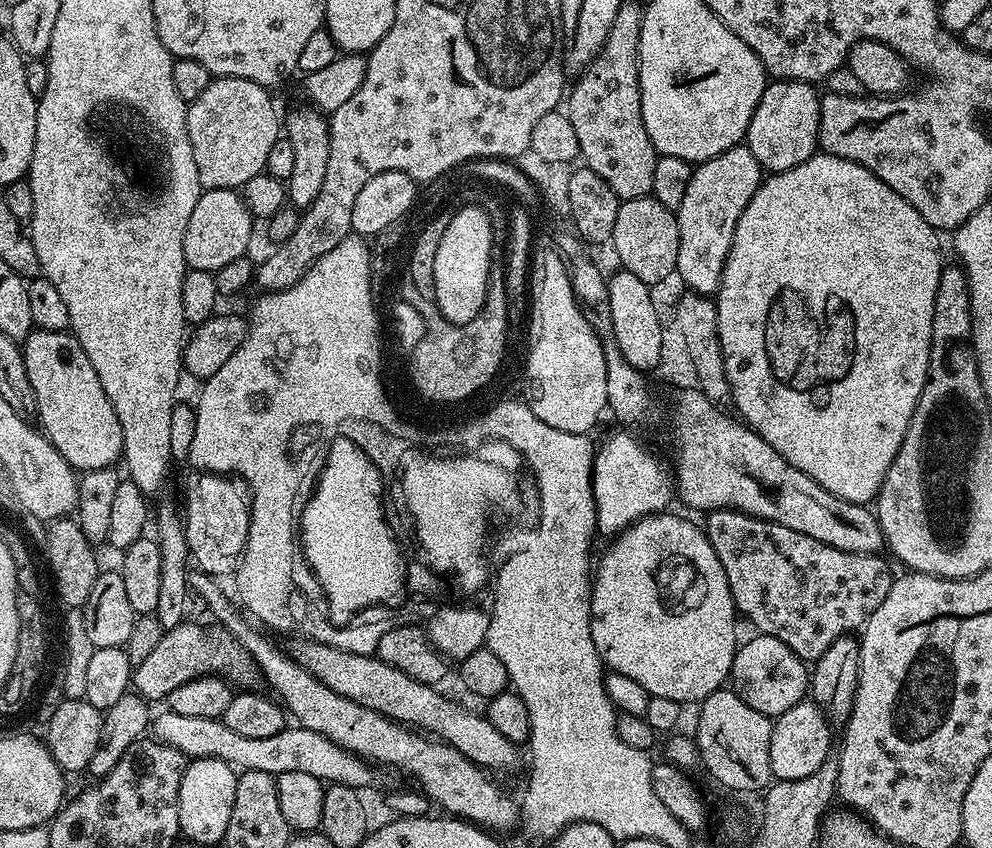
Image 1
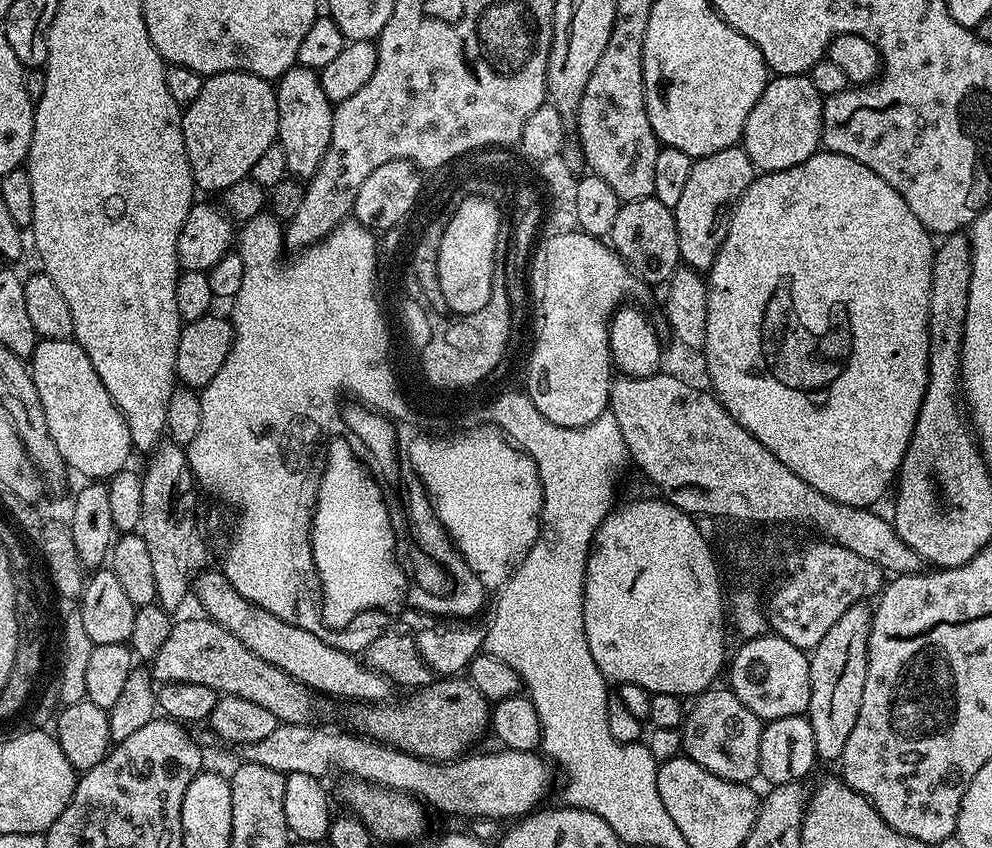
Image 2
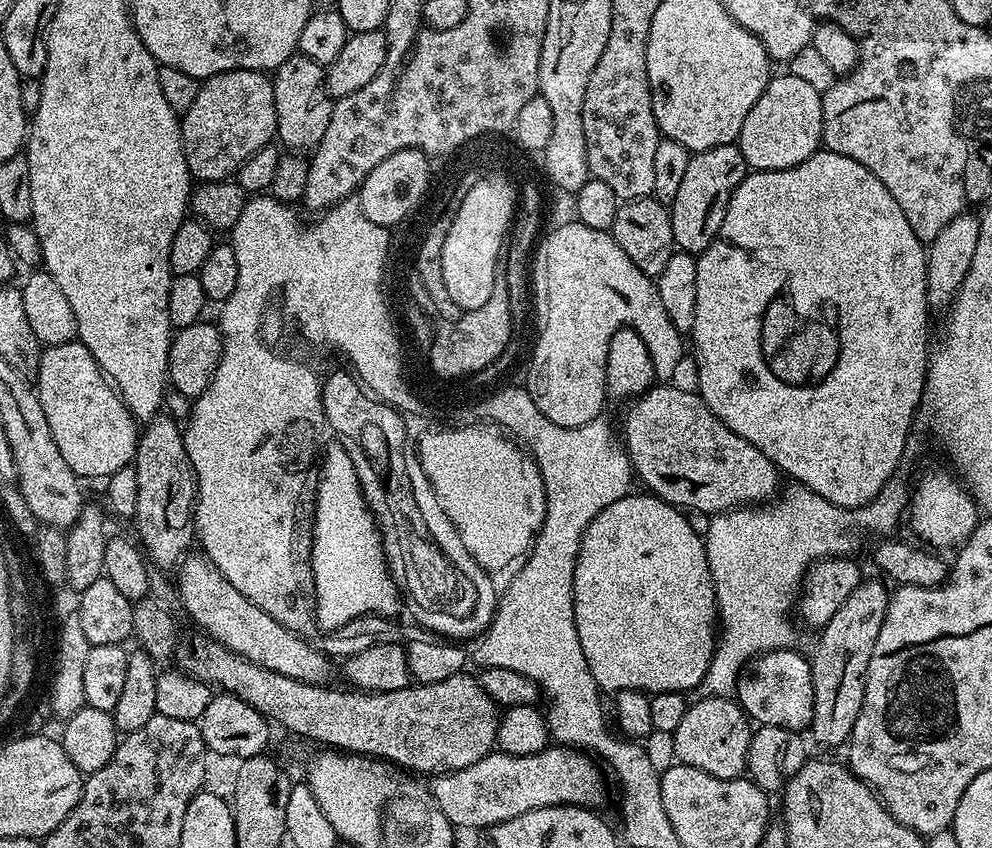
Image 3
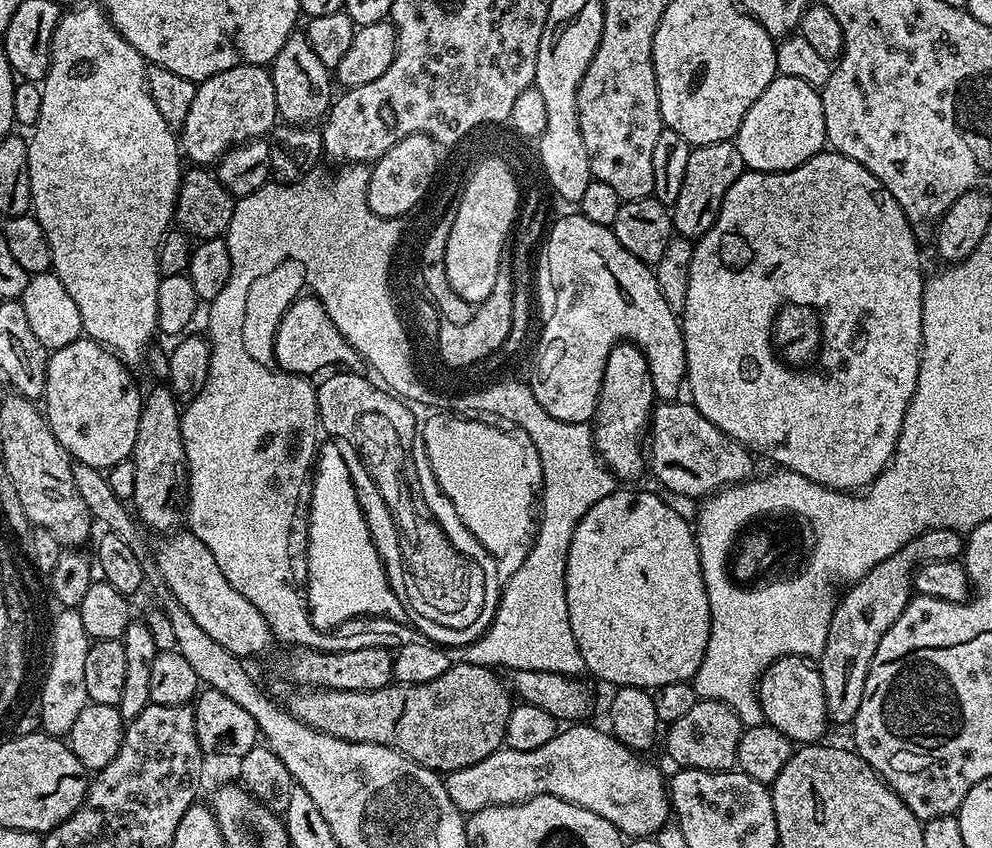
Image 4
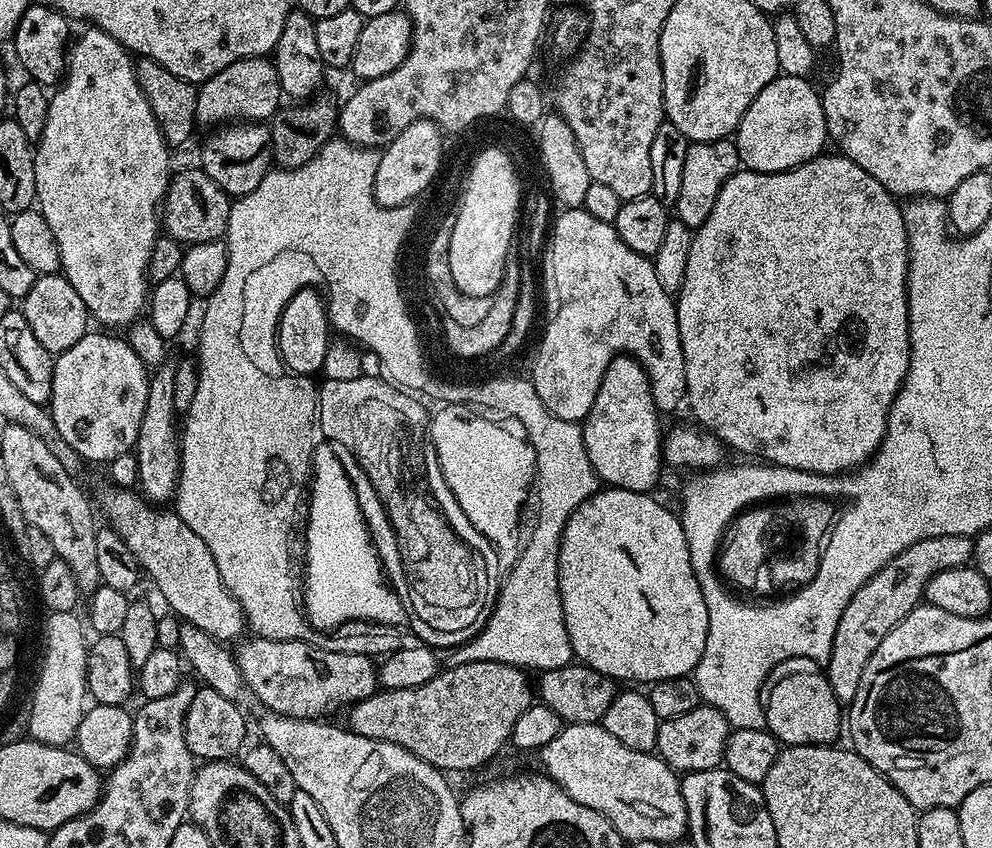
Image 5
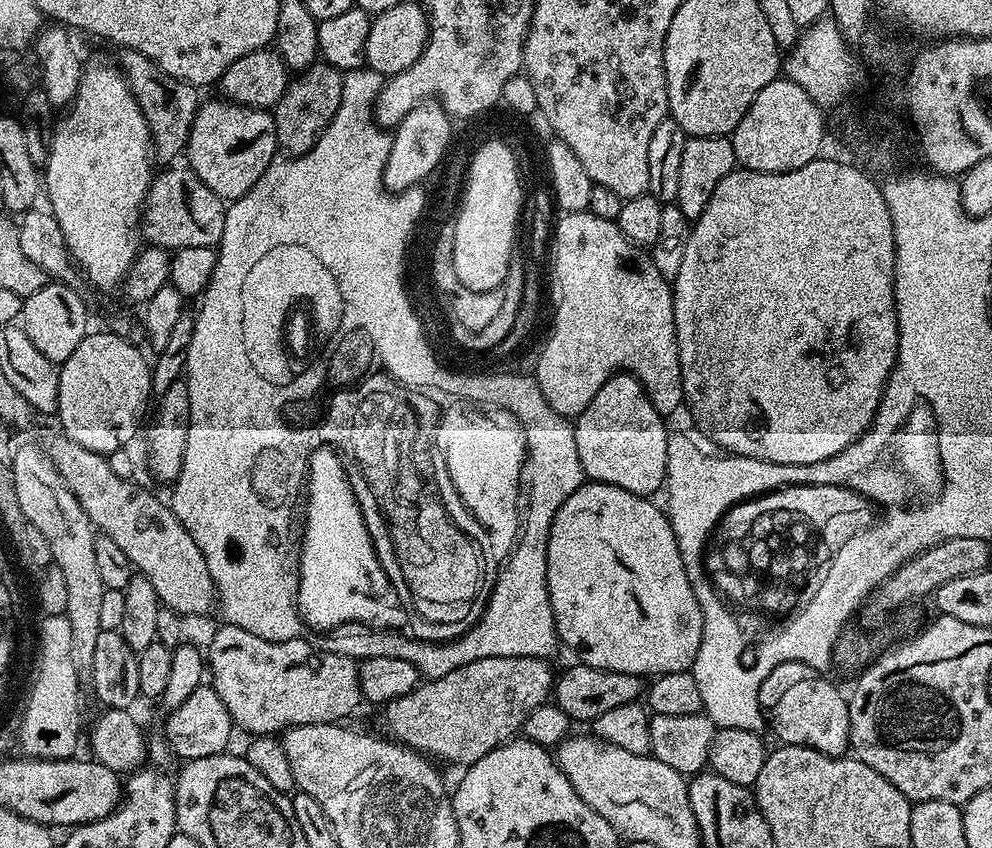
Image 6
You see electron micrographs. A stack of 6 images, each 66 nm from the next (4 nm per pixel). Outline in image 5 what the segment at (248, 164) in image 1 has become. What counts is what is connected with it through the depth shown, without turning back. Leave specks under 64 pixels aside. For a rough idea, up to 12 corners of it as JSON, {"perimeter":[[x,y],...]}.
{"perimeter":[[230,62],[196,89],[212,130],[268,122],[281,107],[275,63]]}

